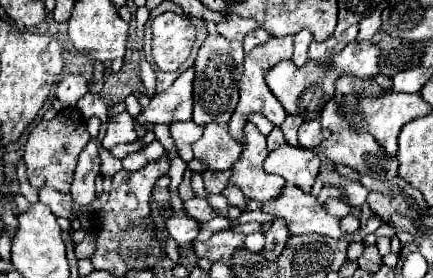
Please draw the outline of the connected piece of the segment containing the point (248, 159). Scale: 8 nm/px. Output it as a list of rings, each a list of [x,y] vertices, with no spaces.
[[[246,124],[244,128],[246,146],[242,150],[240,160],[232,166],[230,182],[238,184],[244,196],[258,200],[262,204],[276,200],[284,188],[284,180],[280,176],[272,176],[264,172],[262,164],[268,156],[266,150],[266,136],[254,124]]]

